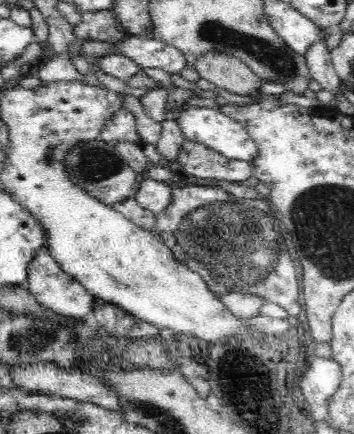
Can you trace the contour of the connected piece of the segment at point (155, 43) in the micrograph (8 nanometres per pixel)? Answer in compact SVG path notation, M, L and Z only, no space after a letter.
M130 36L124 40L111 42L115 52L127 56L143 68L158 68L166 73L180 74L190 63L190 58L174 46L158 38Z

